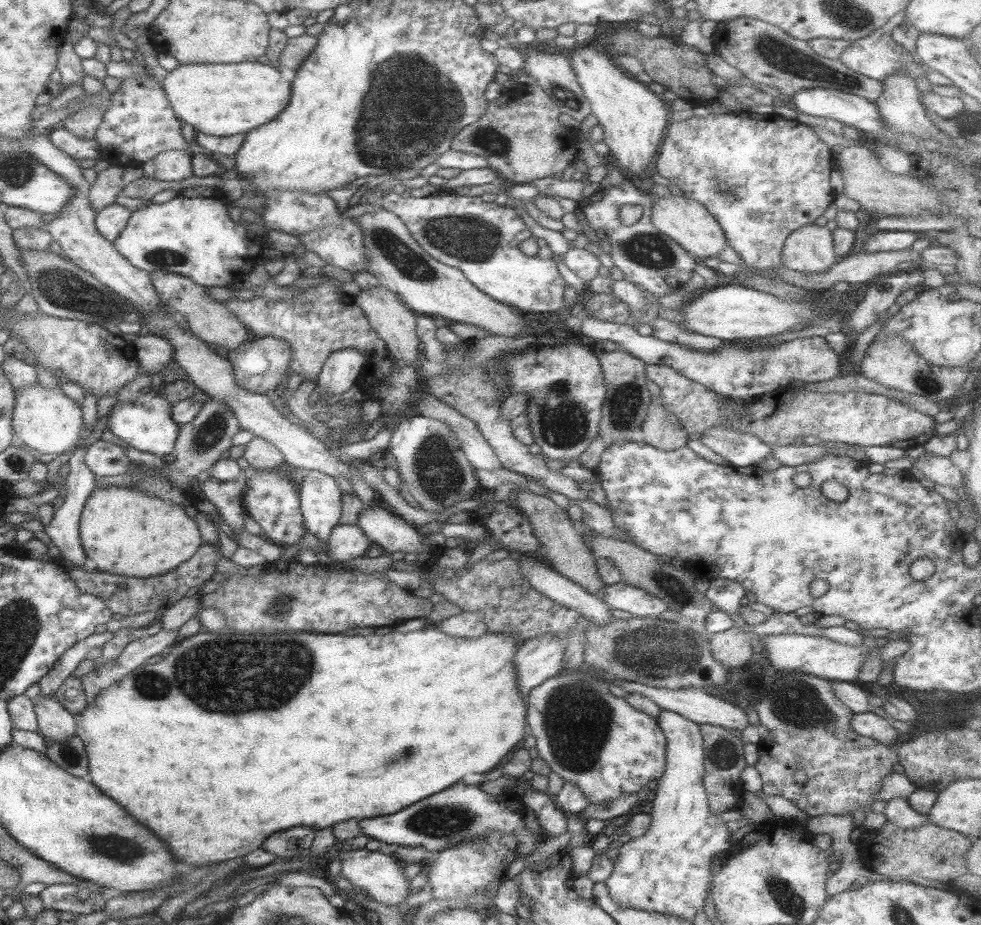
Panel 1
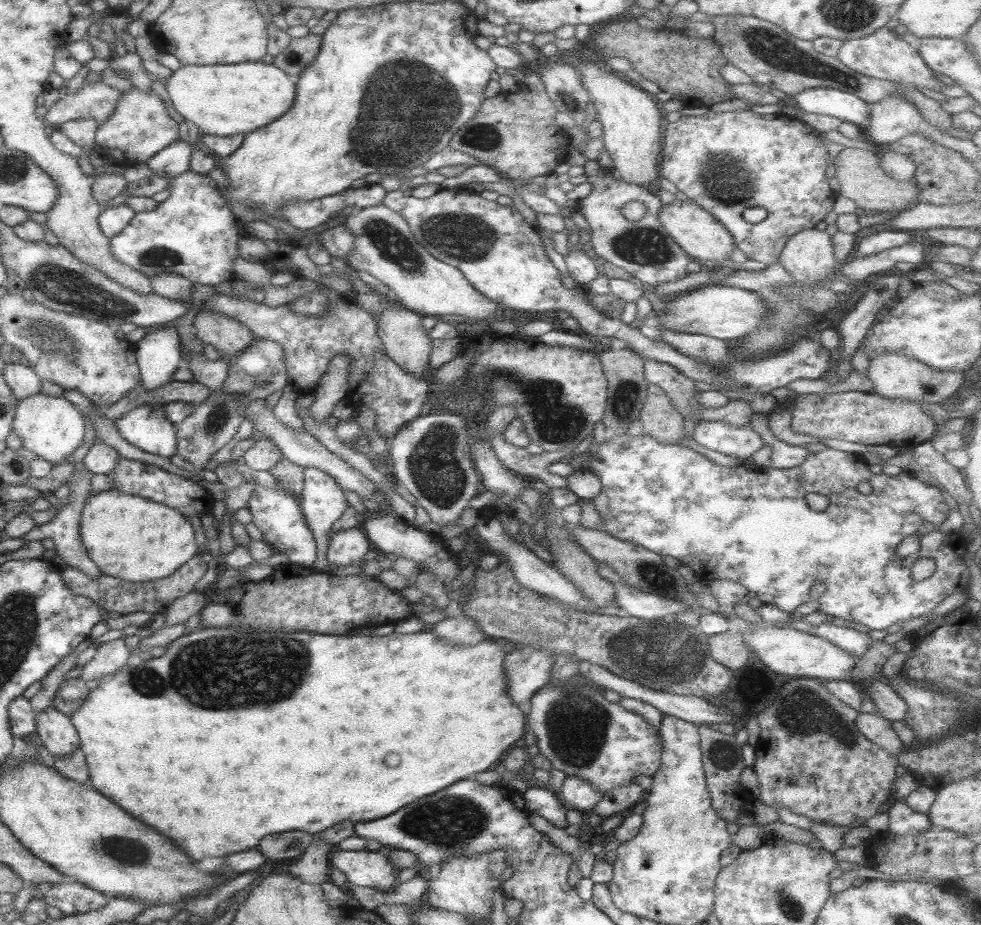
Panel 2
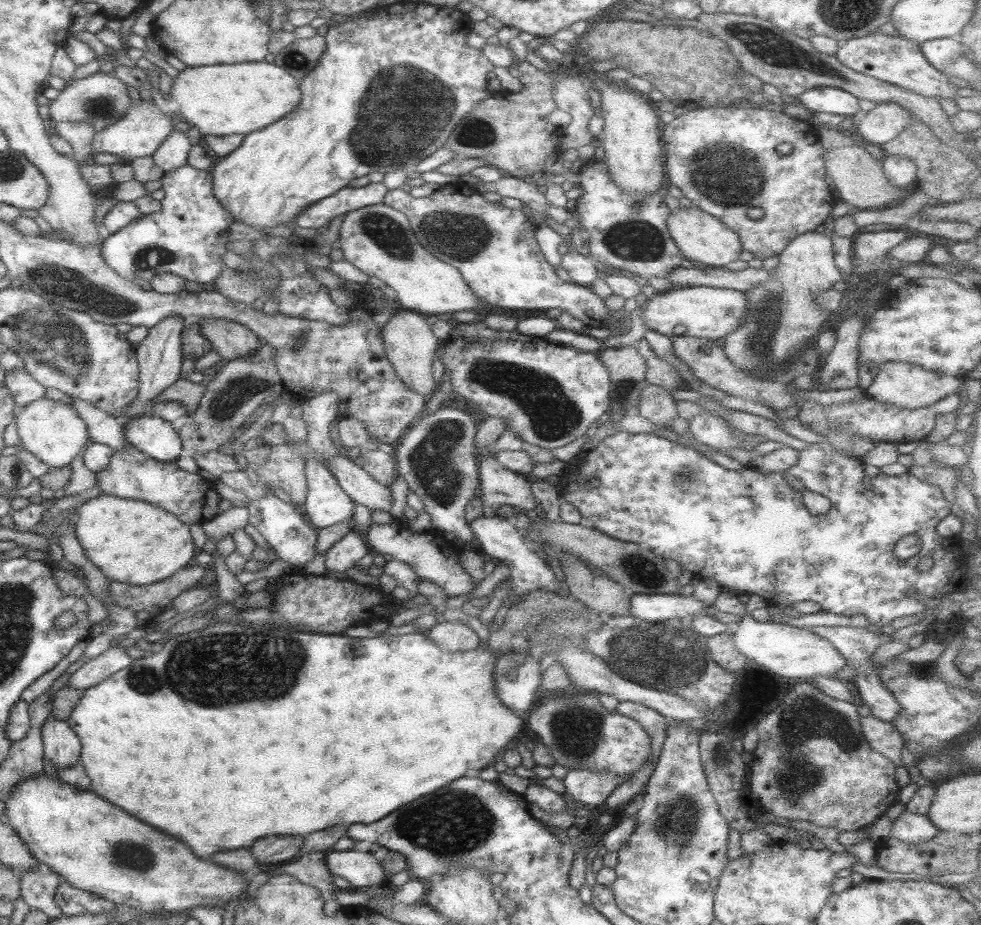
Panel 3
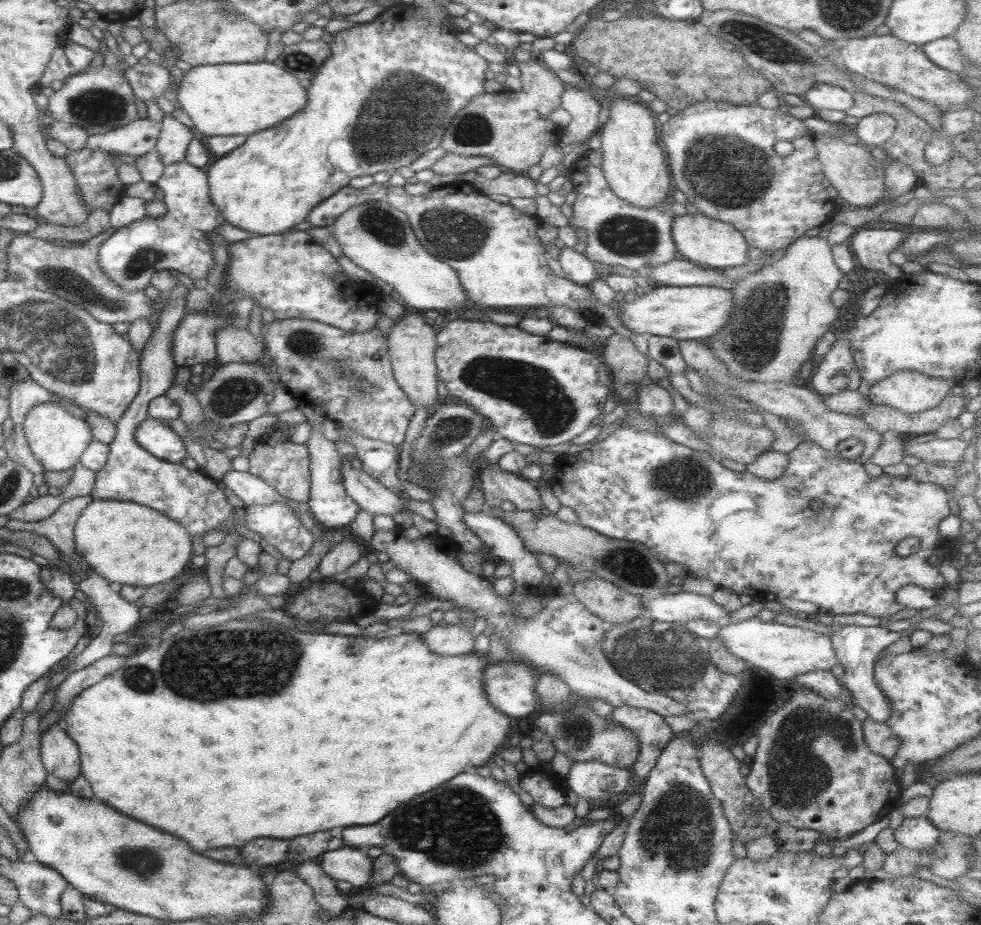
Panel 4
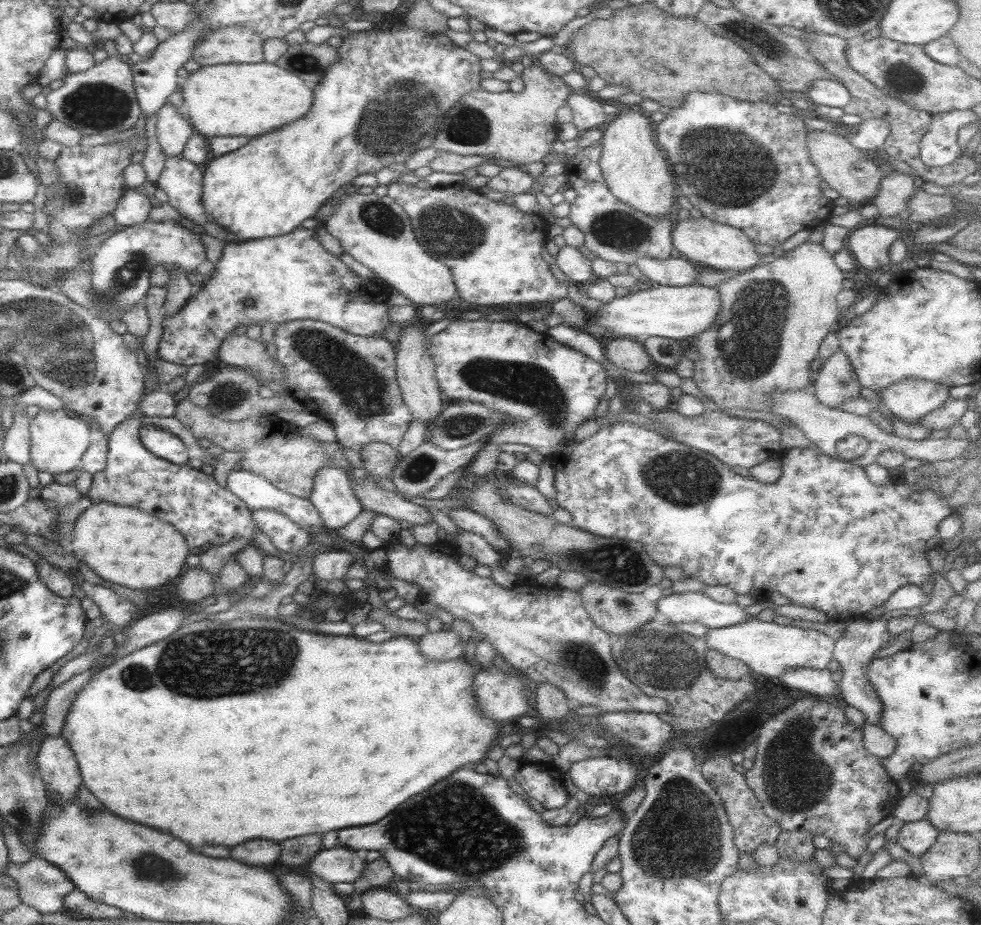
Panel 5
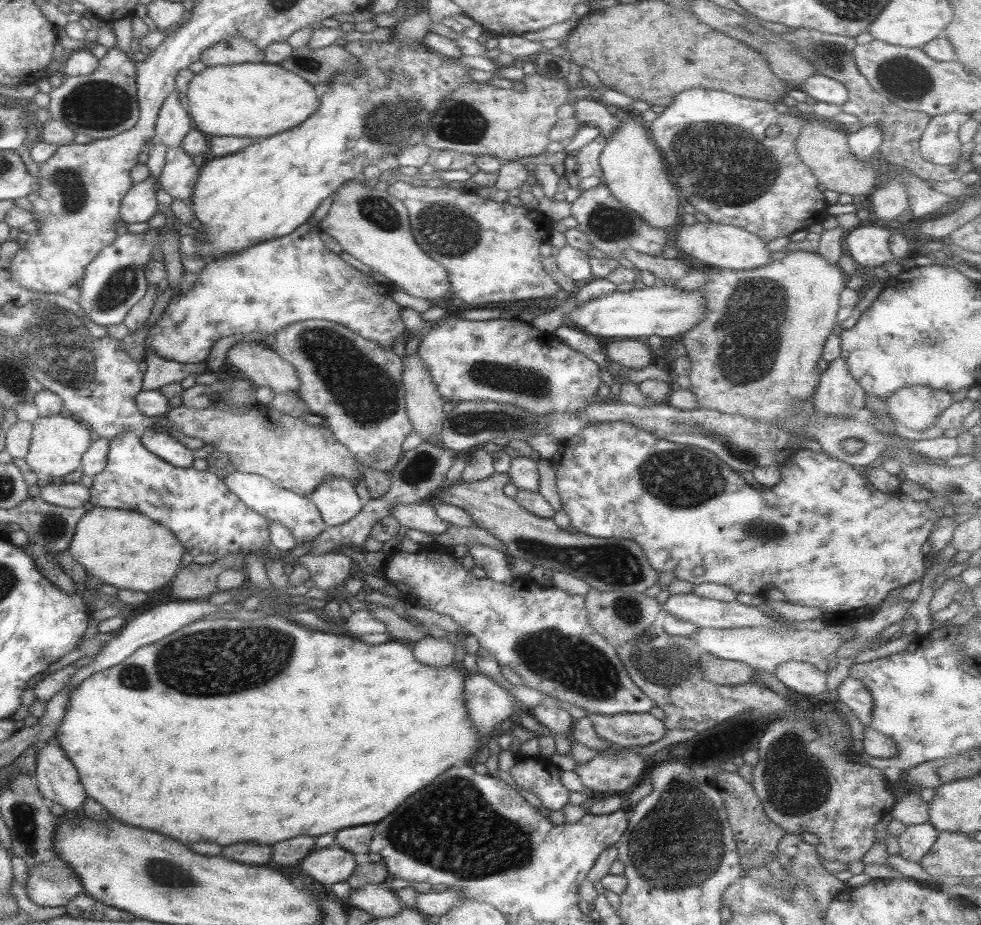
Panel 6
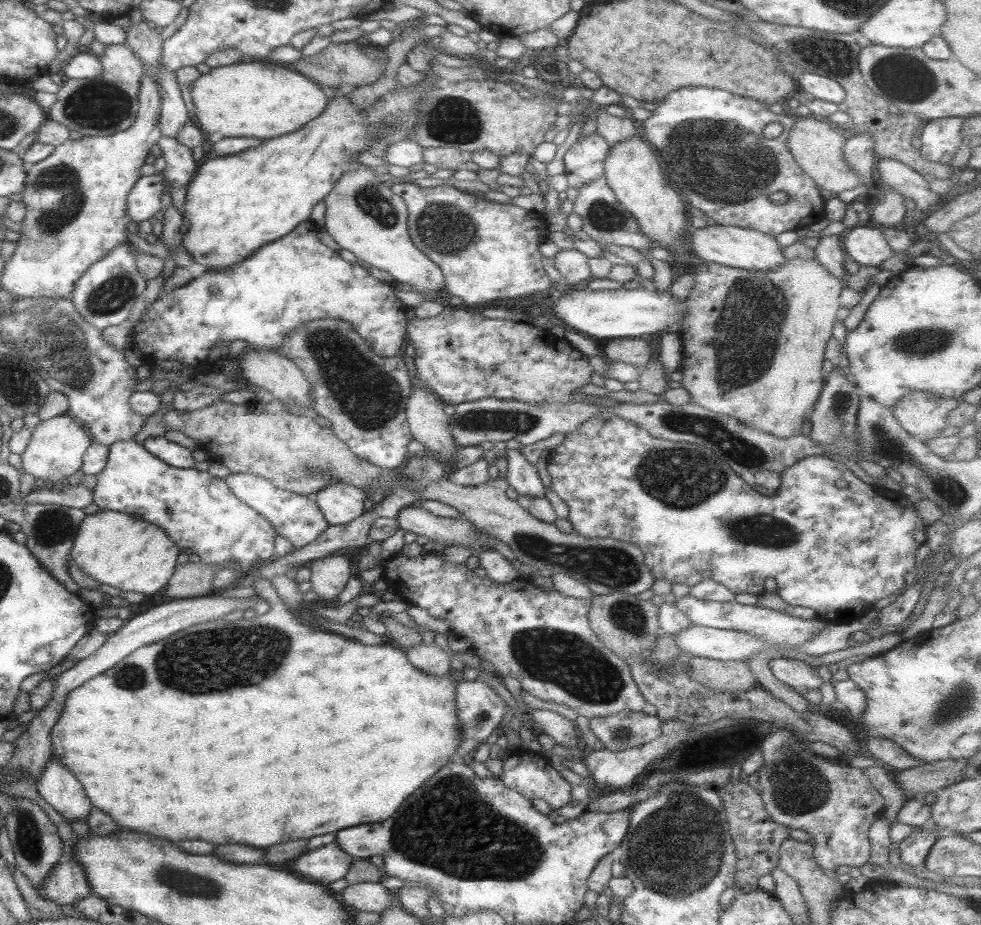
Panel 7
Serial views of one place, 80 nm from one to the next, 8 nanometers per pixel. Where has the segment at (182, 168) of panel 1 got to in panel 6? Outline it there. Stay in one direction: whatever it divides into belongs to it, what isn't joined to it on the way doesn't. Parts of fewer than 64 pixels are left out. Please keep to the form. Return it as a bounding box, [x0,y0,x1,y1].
[154,89,191,147]

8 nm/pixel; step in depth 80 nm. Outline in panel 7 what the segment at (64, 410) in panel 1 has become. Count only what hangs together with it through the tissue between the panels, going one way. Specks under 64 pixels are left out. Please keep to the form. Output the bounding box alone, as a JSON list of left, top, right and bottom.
[20,414,90,485]

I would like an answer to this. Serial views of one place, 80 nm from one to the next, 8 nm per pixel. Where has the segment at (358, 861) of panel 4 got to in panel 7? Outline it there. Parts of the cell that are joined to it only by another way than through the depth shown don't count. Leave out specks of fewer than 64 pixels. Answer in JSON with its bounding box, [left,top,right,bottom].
[293,842,351,886]

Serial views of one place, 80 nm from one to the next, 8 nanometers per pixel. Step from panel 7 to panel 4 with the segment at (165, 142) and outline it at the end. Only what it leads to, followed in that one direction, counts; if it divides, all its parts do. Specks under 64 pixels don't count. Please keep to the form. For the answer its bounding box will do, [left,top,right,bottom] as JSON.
[96,160,222,295]

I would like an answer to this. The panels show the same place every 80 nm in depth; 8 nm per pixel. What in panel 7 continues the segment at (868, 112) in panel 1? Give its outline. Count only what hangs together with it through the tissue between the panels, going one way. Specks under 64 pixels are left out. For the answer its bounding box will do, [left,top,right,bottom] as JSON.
[795,73,846,104]

